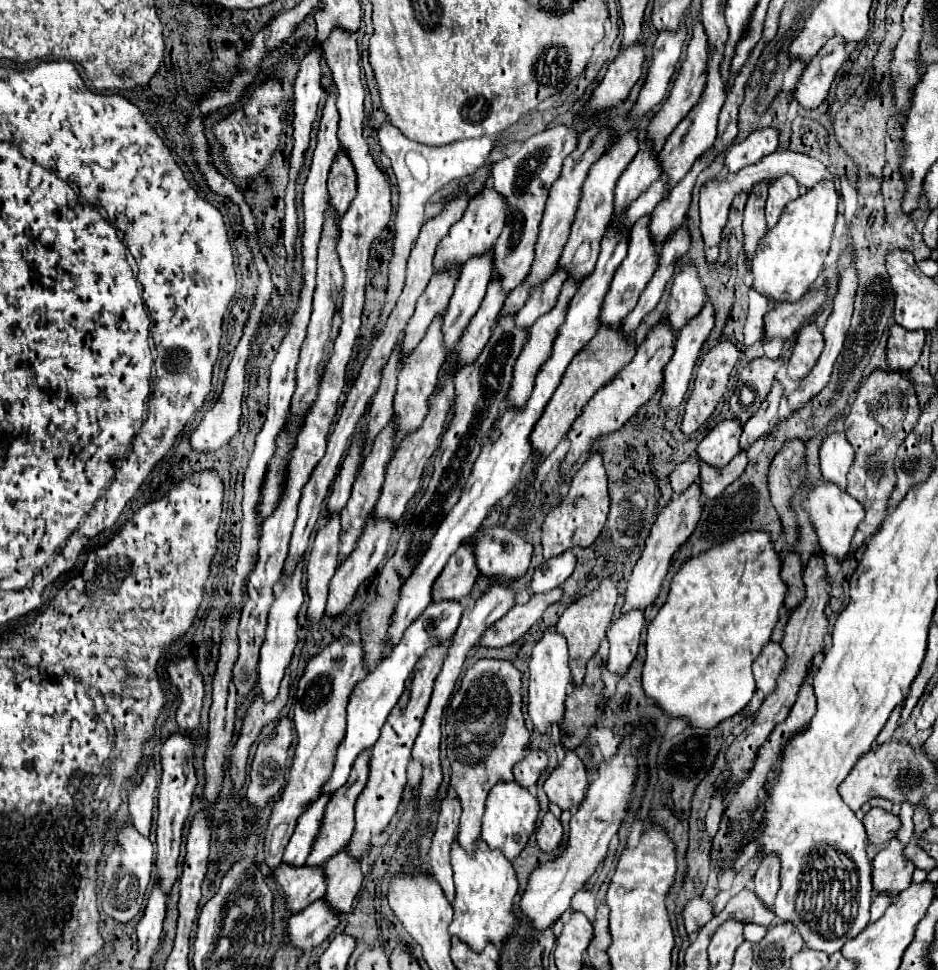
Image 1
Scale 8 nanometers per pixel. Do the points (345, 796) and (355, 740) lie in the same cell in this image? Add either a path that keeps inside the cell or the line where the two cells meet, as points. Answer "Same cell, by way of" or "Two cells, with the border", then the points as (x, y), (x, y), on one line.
Two cells, with the border (333, 792), (336, 792), (348, 780), (356, 757), (359, 757), (359, 754), (364, 749), (372, 748)

